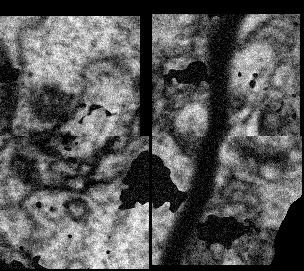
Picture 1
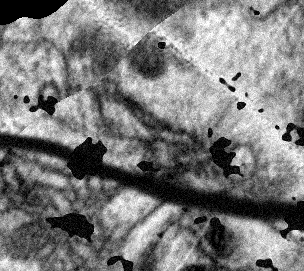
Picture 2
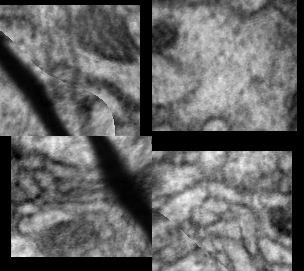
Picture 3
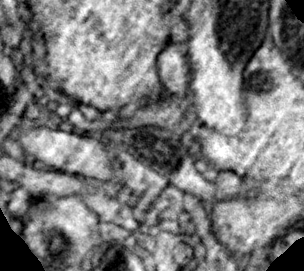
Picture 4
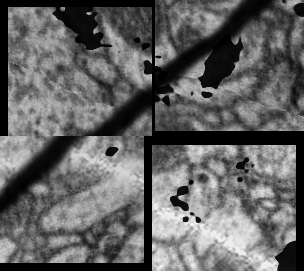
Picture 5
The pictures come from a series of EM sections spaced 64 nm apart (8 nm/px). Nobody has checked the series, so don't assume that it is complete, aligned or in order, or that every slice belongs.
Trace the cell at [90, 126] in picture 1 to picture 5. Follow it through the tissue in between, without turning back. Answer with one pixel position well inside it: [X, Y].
[138, 30]

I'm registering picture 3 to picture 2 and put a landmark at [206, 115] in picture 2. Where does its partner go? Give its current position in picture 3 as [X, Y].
[181, 92]

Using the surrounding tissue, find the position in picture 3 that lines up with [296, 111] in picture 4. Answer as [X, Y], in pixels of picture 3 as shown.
[209, 28]

